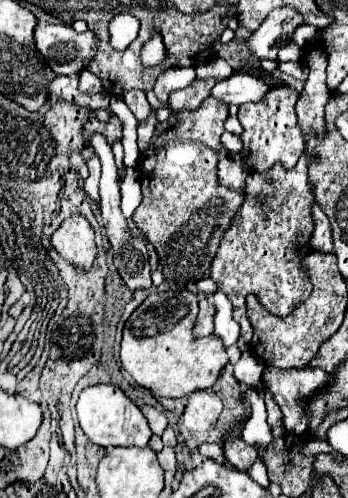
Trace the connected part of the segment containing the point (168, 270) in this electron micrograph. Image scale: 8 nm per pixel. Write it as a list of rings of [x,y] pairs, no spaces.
[[[169,141],[155,157],[153,169],[141,177],[141,205],[133,221],[155,247],[163,277],[177,285],[197,283],[209,273],[219,241],[235,221],[243,195],[217,181],[217,153],[203,143]]]

